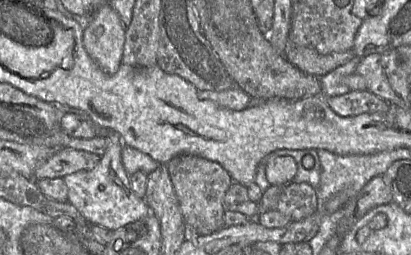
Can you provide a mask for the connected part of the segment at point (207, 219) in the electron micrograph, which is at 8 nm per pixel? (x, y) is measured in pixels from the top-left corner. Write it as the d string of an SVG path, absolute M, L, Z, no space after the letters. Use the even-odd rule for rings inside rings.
M181 154L166 163L166 167L188 228L199 235L208 235L226 226L223 199L232 177L219 162L199 155Z

